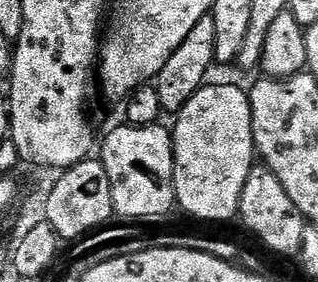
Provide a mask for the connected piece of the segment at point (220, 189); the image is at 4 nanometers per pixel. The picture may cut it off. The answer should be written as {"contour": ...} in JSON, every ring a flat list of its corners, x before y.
{"contour":[[217,83,200,87,195,93,195,97,191,97,191,101,187,101,187,105,183,105,183,109,176,112,175,119,177,124,172,124,171,134,173,137,173,183,174,193,176,195,176,206,185,210,187,214,194,215,197,219,206,219,209,223,225,223,229,218,236,216,241,210,241,194,243,193,243,185,247,181,249,172,255,166,255,148,253,145,253,114,251,113,251,105,246,88,232,87,229,83]]}

